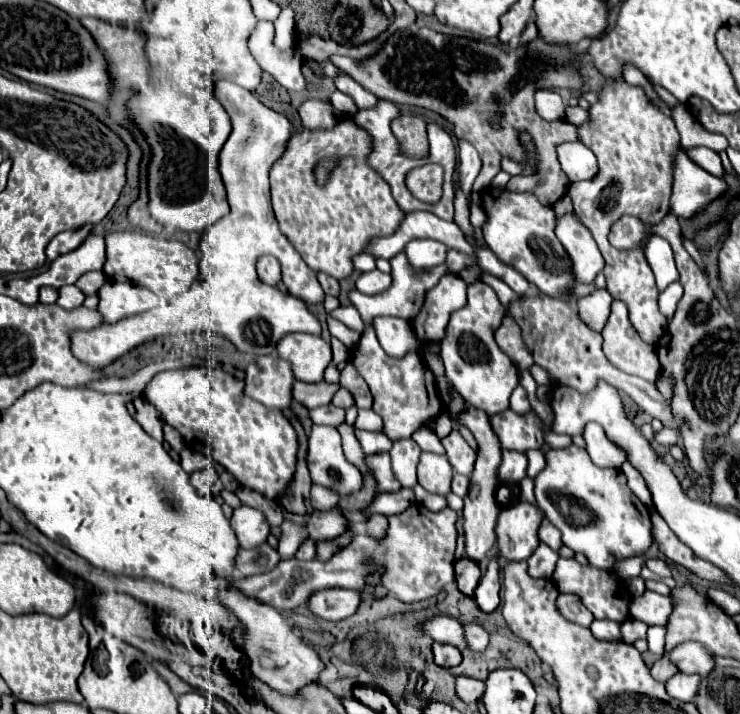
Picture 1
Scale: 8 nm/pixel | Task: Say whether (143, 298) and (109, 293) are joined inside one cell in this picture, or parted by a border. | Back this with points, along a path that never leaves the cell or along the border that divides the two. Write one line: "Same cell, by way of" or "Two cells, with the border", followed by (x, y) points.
Same cell, by way of (139, 291)

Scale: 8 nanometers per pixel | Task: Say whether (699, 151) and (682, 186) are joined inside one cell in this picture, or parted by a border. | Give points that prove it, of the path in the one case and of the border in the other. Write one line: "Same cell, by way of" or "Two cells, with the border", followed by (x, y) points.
Two cells, with the border (685, 151), (688, 158), (694, 164), (704, 169), (708, 174), (724, 179)

